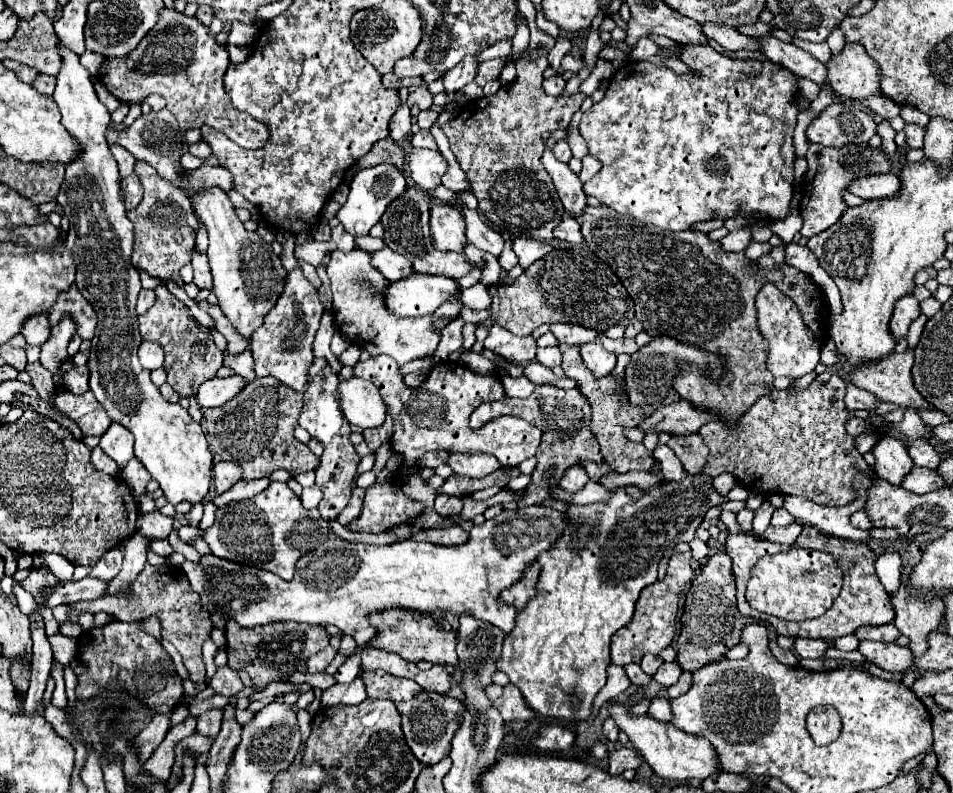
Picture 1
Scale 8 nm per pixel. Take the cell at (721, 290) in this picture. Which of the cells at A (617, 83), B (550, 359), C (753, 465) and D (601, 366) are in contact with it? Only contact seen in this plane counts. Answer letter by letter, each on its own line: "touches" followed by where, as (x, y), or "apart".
A: touches (642, 221)
B: apart
C: touches (747, 410)
D: apart

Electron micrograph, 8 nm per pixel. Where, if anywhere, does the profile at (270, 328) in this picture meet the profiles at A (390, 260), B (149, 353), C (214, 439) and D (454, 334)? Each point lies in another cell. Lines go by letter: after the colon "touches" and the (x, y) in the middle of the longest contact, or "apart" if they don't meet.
A: apart
B: apart
C: touches (281, 383)
D: apart

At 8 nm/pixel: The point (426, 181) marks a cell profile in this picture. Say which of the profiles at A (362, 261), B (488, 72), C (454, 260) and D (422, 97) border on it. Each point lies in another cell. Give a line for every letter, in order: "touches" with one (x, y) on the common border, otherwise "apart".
A: apart
B: apart
C: touches (421, 188)
D: apart

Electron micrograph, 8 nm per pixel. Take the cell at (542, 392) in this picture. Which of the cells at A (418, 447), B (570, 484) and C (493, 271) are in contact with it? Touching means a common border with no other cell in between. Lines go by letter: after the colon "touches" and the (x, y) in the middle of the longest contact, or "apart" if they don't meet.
A: touches (503, 416)
B: touches (565, 471)
C: apart

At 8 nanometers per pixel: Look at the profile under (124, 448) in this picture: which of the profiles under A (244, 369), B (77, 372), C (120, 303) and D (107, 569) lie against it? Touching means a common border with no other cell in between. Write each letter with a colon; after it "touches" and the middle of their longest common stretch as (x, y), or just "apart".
A: apart
B: apart
C: touches (130, 432)
D: apart

